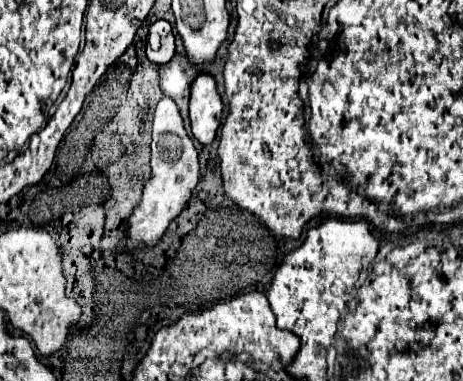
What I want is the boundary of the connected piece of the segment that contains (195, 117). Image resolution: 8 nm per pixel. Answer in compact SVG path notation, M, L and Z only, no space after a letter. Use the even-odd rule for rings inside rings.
M200 75L192 83L190 95L190 119L192 135L206 147L214 141L218 127L222 125L224 103L216 91L216 81L212 75Z

